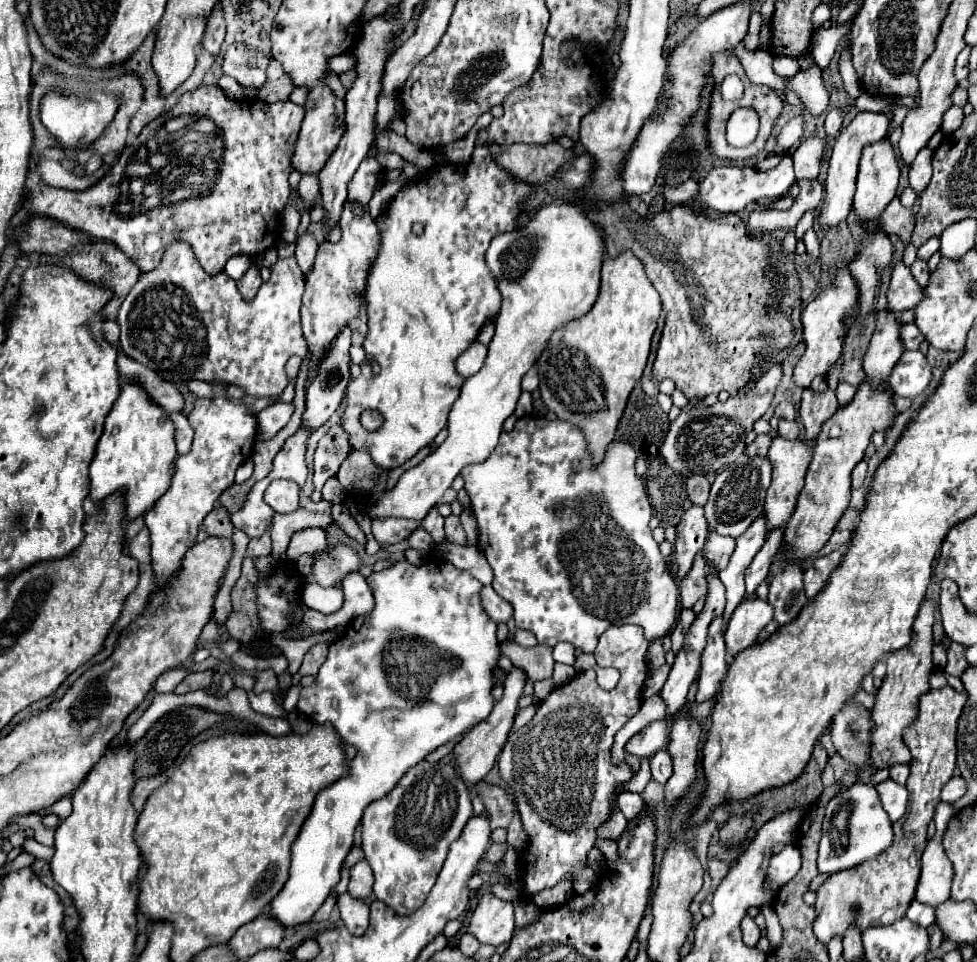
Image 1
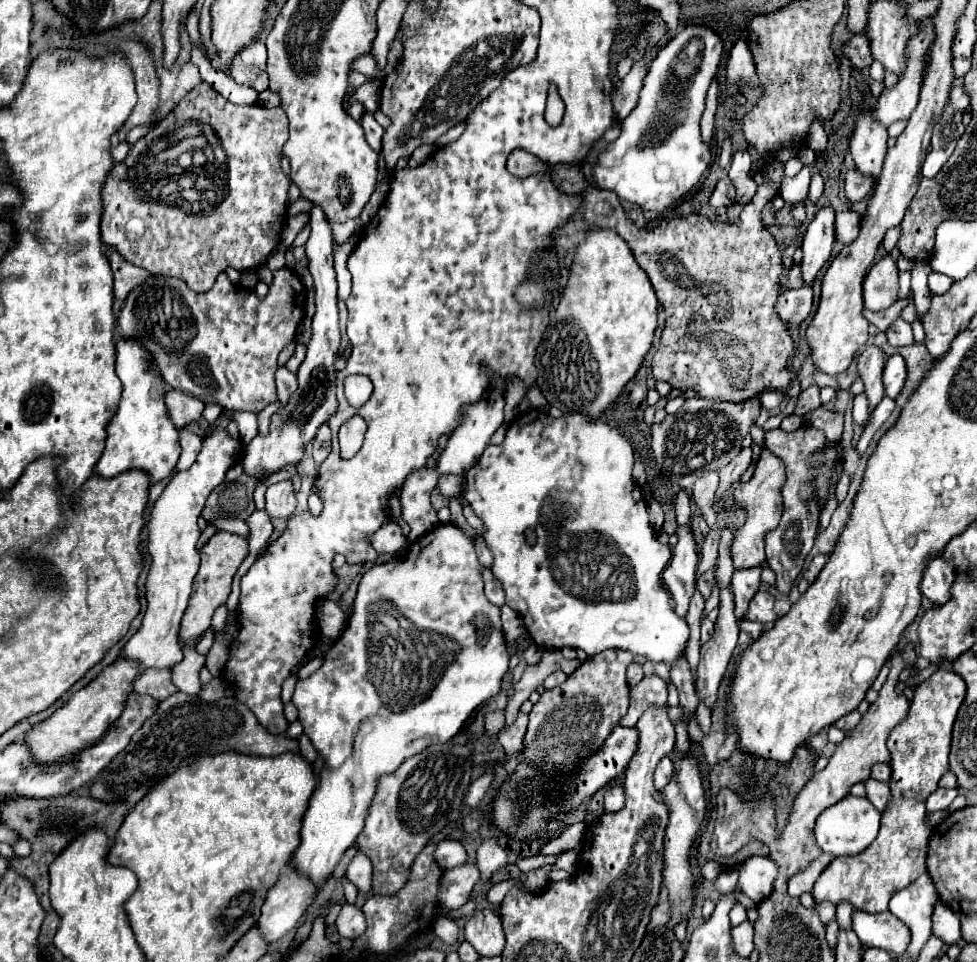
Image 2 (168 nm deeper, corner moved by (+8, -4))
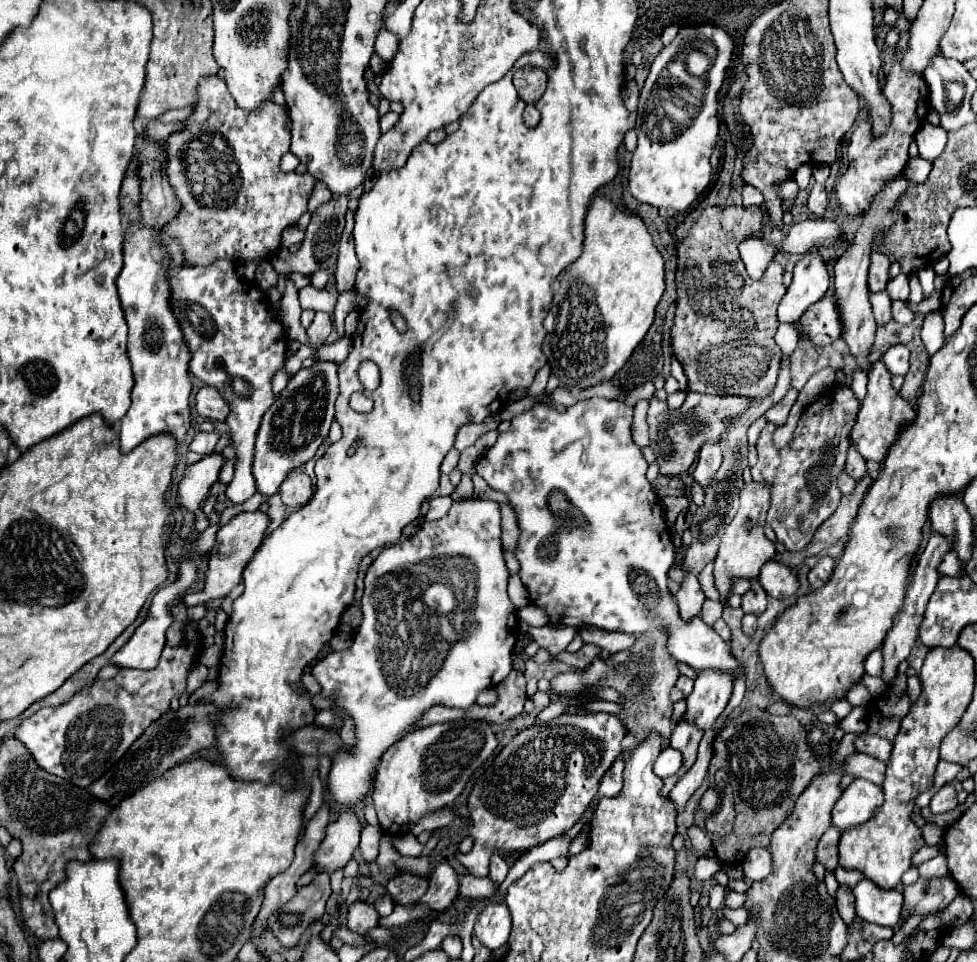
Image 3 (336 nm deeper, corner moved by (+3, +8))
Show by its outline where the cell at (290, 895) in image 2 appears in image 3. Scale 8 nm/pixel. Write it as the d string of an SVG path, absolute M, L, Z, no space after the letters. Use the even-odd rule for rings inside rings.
M353 810L343 812L339 820L329 824L327 836L315 854L315 864L321 868L321 872L333 874L351 860L355 848L359 846L361 830L361 820Z

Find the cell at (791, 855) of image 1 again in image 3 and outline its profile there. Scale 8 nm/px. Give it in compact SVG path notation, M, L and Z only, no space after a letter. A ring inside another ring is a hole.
M765 848L749 850L749 854L747 854L747 858L743 860L741 866L743 866L745 878L749 878L753 882L763 880L771 874L771 854Z

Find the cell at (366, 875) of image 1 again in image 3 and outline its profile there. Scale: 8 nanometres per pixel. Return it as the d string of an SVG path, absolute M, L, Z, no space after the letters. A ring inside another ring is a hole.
M367 824L361 832L361 844L359 844L359 850L363 854L363 860L365 862L373 862L379 854L379 840L381 840L381 828L379 826L371 826Z

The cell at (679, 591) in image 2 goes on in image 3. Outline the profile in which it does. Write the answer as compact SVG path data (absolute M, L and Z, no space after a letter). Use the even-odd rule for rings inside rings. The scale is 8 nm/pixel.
M685 570L685 582L681 584L677 596L675 596L675 602L679 606L679 616L683 620L691 620L695 616L699 616L699 610L703 606L703 600L705 600L705 594L697 582L697 574L695 572L687 572Z

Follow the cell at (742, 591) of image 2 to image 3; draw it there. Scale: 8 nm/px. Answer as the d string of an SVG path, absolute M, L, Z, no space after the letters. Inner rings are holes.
M751 580L753 582L753 590L747 592L741 600L741 608L745 614L755 614L755 616L761 616L767 608L767 592L759 586L757 580Z

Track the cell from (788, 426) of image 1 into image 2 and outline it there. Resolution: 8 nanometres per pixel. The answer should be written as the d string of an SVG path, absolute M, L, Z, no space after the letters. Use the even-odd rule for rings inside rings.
M802 426L790 434L786 434L782 428L774 428L774 430L766 432L766 446L776 456L780 456L786 464L786 484L782 486L784 514L782 514L778 528L766 534L766 564L776 574L776 590L780 594L790 596L794 582L796 582L798 574L802 572L804 560L814 544L814 536L818 530L818 518L820 518L818 506L814 506L814 502L812 502L812 474L810 474L810 466L808 466L808 456L826 446L826 436L824 436L824 432L820 432L812 426Z

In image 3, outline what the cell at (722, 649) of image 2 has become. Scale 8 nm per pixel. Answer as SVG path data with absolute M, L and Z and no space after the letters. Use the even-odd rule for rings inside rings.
M701 670L693 692L685 698L687 712L683 718L695 722L699 730L709 730L717 716L725 710L733 692L731 674L717 674L717 670Z

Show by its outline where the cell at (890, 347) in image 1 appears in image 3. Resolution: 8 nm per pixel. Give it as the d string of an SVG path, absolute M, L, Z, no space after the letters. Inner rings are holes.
M875 362L869 370L869 384L867 384L867 396L861 402L861 410L857 414L857 420L853 424L853 430L849 434L849 442L857 446L859 454L877 466L881 466L887 458L889 446L897 440L899 432L917 418L917 406L913 402L907 402L899 396L899 392L891 386L891 374L883 366L883 362Z

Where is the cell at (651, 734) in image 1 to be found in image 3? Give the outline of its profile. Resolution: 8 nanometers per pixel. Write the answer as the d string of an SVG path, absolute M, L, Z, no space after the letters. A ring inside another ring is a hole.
M561 714L549 722L535 722L521 730L491 762L491 766L475 780L475 786L467 798L469 808L469 838L473 838L473 848L463 854L457 850L455 858L473 876L489 874L489 860L493 854L519 856L529 852L551 838L557 838L571 830L581 818L591 800L597 794L603 774L621 756L621 740L625 738L625 728L615 714Z

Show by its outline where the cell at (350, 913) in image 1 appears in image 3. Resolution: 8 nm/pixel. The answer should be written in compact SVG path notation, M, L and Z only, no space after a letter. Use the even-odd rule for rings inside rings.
M355 902L349 906L349 916L347 916L347 926L353 932L365 934L367 930L375 928L379 922L379 914L371 904L365 902Z

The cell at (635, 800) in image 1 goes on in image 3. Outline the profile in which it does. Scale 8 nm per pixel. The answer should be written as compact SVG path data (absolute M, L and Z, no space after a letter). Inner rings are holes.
M617 758L613 762L613 766L601 778L599 798L603 798L603 796L615 796L615 794L621 792L621 788L623 788L623 768L625 768L623 758Z

